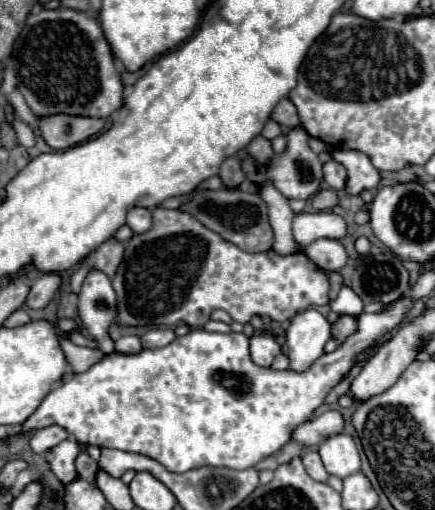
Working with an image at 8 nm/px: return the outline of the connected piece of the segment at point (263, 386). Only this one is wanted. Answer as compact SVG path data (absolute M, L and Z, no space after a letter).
M401 295L395 299L395 303L385 305L377 313L359 315L355 333L349 335L333 353L319 357L305 373L295 373L289 369L275 371L271 367L255 365L249 357L249 337L233 331L209 333L205 329L195 329L161 349L143 349L135 355L111 353L105 355L103 361L95 363L89 371L59 383L41 401L37 411L21 425L21 435L33 429L59 425L81 443L143 453L175 473L183 473L201 465L247 469L279 451L291 439L291 431L305 423L309 415L325 401L327 393L351 369L355 359L381 335L401 325L411 307L413 299L409 295Z

